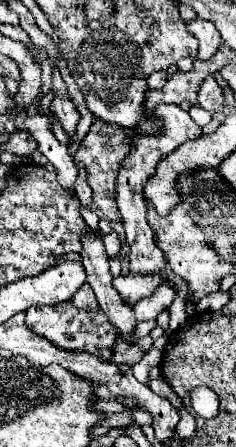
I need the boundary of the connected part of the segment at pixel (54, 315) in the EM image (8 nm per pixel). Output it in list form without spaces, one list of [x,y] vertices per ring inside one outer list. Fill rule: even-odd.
[[[63,302],[57,306],[33,306],[27,310],[25,322],[29,322],[29,328],[33,328],[33,332],[45,336],[59,348],[91,352],[105,360],[111,358],[111,348],[117,340],[117,330],[111,326],[111,322],[107,320],[107,316],[103,312],[97,312],[97,314],[81,312],[81,310],[73,308],[69,302]]]

